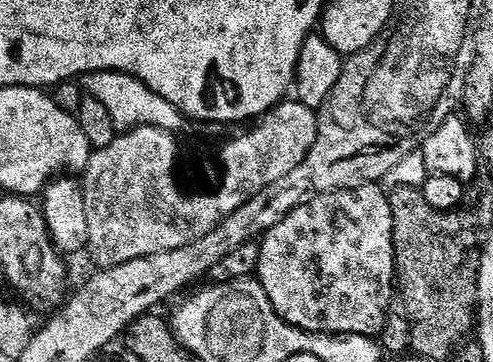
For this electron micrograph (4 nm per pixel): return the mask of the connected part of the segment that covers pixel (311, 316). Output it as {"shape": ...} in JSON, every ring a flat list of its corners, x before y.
{"shape":[[365,183,361,187,347,187,344,191,324,191,322,195,316,195,307,203,302,203,293,213,289,213,273,229,269,229,263,236,259,246,259,269,257,278,265,293,269,293,269,301,273,301,273,309,289,325,300,327,303,331,322,333,325,335,337,335,346,337,349,335,365,335,368,337,382,336,386,329,387,321,393,312,391,298,397,295,397,268,395,265,395,226,393,225,393,209,388,192,382,191,382,186]]}

